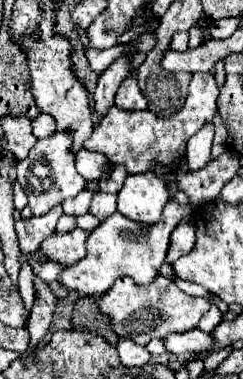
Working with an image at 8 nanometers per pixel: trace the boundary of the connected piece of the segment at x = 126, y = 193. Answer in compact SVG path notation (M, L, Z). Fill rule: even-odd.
M152 172L128 176L118 192L118 212L134 222L156 224L166 200L170 198L166 186L168 182L160 180Z

